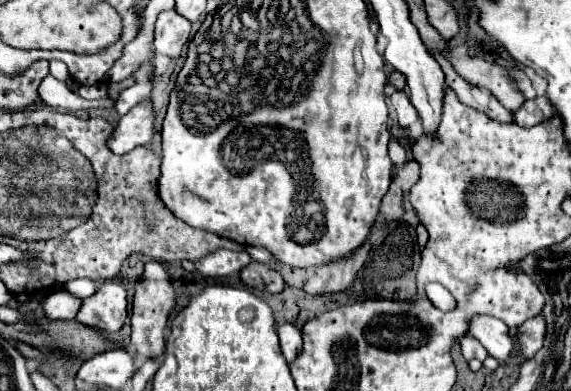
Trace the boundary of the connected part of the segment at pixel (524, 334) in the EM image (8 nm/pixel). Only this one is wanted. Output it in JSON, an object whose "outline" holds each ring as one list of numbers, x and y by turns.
{"outline":[[541,315,527,319,525,325,517,329,517,341,523,349,525,359,531,359,543,347,545,331,547,331,547,327,545,327,545,319]]}

